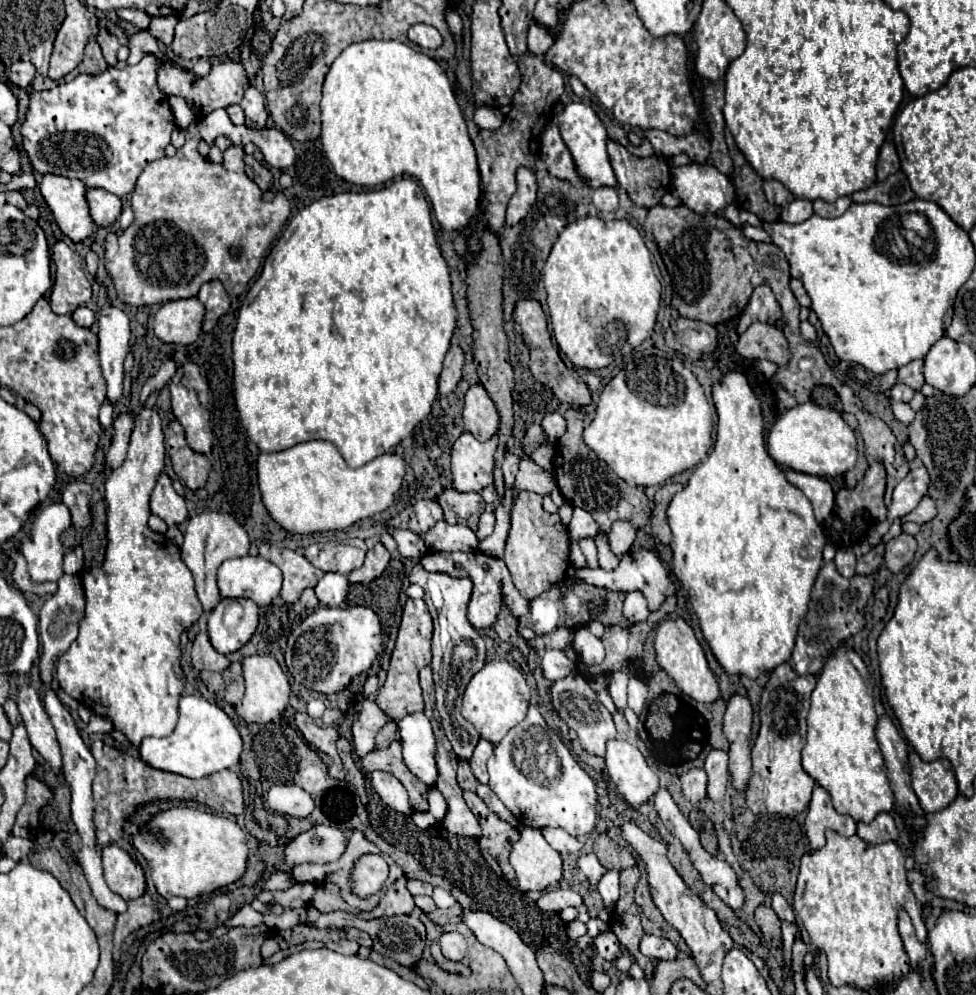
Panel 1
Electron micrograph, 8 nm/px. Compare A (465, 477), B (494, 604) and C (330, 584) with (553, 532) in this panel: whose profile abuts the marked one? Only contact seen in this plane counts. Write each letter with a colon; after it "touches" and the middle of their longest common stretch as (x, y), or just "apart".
A: apart
B: touches (513, 582)
C: apart

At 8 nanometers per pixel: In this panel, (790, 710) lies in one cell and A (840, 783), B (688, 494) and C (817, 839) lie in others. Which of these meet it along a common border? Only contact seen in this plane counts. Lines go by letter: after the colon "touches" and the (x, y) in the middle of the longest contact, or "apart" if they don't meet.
A: touches (806, 733)
B: touches (777, 666)
C: touches (811, 797)

